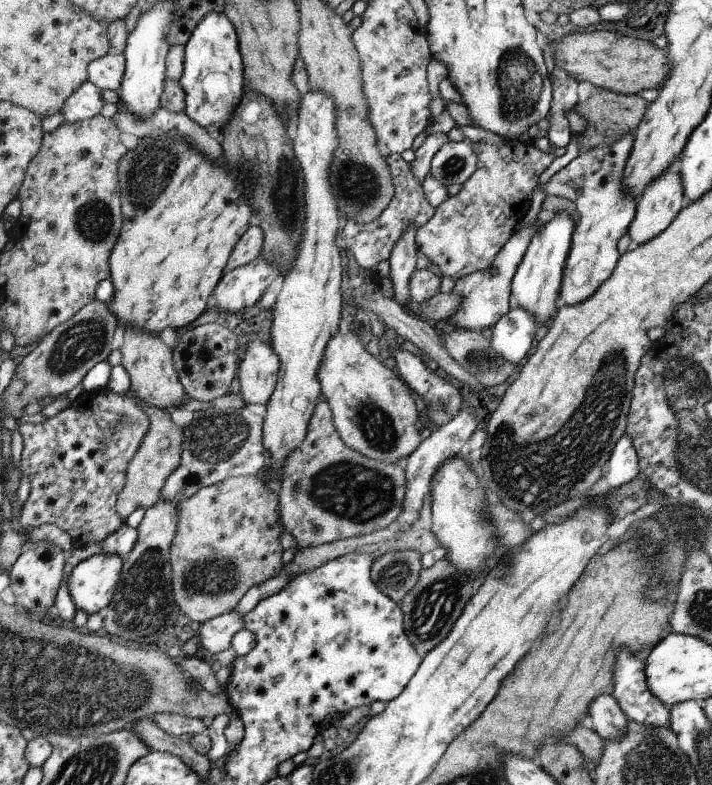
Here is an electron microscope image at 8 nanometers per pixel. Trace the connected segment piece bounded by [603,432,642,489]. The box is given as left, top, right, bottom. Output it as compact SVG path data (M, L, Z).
M624 432L611 452L603 476L608 482L608 488L612 489L634 480L638 474L642 474L639 458L630 436Z

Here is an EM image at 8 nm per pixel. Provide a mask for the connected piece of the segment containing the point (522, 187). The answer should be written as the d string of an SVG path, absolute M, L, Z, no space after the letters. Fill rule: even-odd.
M507 141L502 146L490 146L484 142L471 142L471 145L478 156L476 170L464 184L456 187L450 196L435 208L434 216L417 228L414 238L418 250L431 260L442 278L447 276L460 280L473 272L486 270L494 262L495 256L524 220L530 208L531 195L538 185L539 174L556 158L551 152L541 151L532 141Z

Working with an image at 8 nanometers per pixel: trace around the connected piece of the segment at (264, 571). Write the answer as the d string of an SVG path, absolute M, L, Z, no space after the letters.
M240 476L226 478L225 481L198 490L176 508L177 534L170 549L173 564L174 594L182 612L197 623L205 623L212 618L237 608L253 586L260 585L281 573L282 546L280 546L280 517L278 516L278 494L270 492L264 478Z

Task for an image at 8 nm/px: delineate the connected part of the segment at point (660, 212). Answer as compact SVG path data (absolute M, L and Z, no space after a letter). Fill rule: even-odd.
M682 157L678 158L670 168L666 168L666 172L662 176L658 176L644 190L644 194L637 198L636 214L627 232L632 240L631 248L642 246L642 244L650 242L652 238L656 238L658 234L664 232L672 220L676 218L676 215L689 204L686 196L684 196L682 180L680 180L680 162L682 162Z

